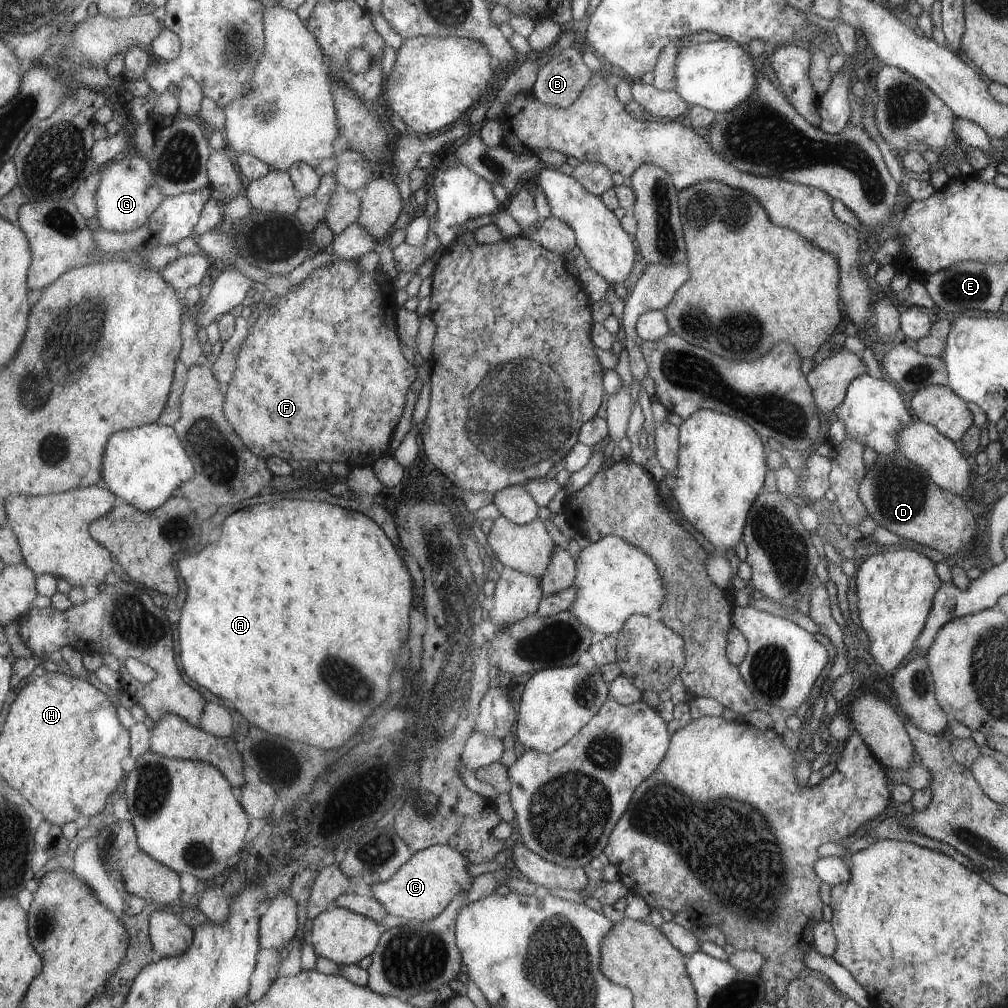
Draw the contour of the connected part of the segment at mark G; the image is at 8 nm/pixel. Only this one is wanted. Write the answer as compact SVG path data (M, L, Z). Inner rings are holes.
M132 151L113 160L105 168L96 197L98 202L97 219L101 229L113 232L129 232L138 229L147 222L149 215L164 200L148 162Z

